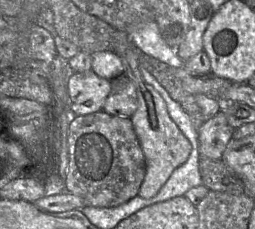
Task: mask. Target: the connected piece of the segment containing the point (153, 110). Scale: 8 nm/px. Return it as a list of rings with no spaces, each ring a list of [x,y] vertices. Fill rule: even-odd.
[[[130,40],[130,46],[119,45],[113,52],[121,58],[125,67],[124,74],[133,81],[136,88],[138,107],[130,119],[146,161],[146,173],[138,196],[149,199],[159,192],[172,172],[187,161],[191,144],[170,118],[163,98],[144,81],[139,71],[139,50],[136,45]]]

